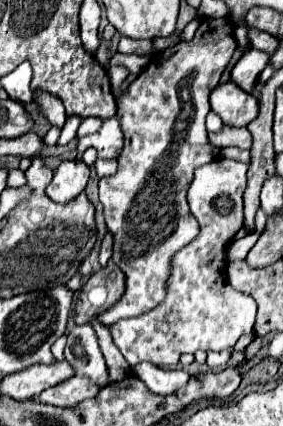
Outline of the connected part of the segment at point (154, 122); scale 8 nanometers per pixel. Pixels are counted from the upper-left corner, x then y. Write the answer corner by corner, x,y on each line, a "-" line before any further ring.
224,17
224,19
204,19
204,21
200,23
196,35
194,35
190,41
184,41
184,43
178,43
178,45
174,45
174,47
170,47
170,49
164,49
164,51
154,53
152,59
150,59
150,63
146,65
146,69
138,75
138,79
130,85
128,93
120,99
118,111
122,111
122,133
124,133
126,143
124,143
124,147
122,147
122,151
120,151
120,155
118,155
118,171
116,171
114,175
102,177
98,185
100,185
100,203
102,203
102,207
104,207
106,227
108,227
108,231
114,235
112,261
114,261
116,267
124,273
124,277
126,277
126,289
124,289
124,295
120,297
118,303
114,303
110,309
102,311
102,313
96,317
104,327
112,327
118,319
132,317
132,315
136,315
136,313
144,313
146,309
152,309
152,307
160,305
160,301
164,299
164,281
168,279
168,265
170,265
172,253
176,253
176,249
182,249
184,245
188,245
188,243
196,237
196,233
198,233
198,221
192,217
192,213
190,213
190,209
188,209
186,191
188,191
188,187
190,187
190,181
192,181
192,177
194,177
196,167
200,167
200,165
204,165
204,163
210,163
210,161
214,159
214,147
212,147
210,141
208,141
208,131
206,131
206,125
204,125
204,119
206,119
206,115
210,113
210,101
208,101
208,97
210,97
210,91
218,85
220,75
222,75
222,71
226,69
226,65
228,65
232,53
236,51
236,47
238,47
238,45
236,45
236,39
234,39
234,25
232,25
232,21
230,21
228,17

